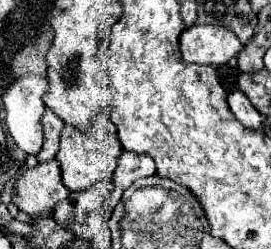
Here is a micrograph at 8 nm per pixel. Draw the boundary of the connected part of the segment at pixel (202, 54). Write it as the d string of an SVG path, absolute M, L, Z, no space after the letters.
M189 26L181 38L179 48L185 62L207 64L219 68L237 56L243 48L239 38L227 26Z

